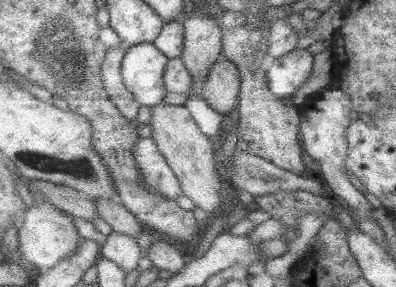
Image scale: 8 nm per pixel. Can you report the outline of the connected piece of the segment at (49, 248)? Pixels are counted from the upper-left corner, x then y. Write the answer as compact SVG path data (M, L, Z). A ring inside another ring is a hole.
M45 196L35 197L35 204L28 208L19 225L20 252L31 265L42 271L47 271L59 265L61 261L76 255L83 239L75 225L75 219L70 213L57 208Z

